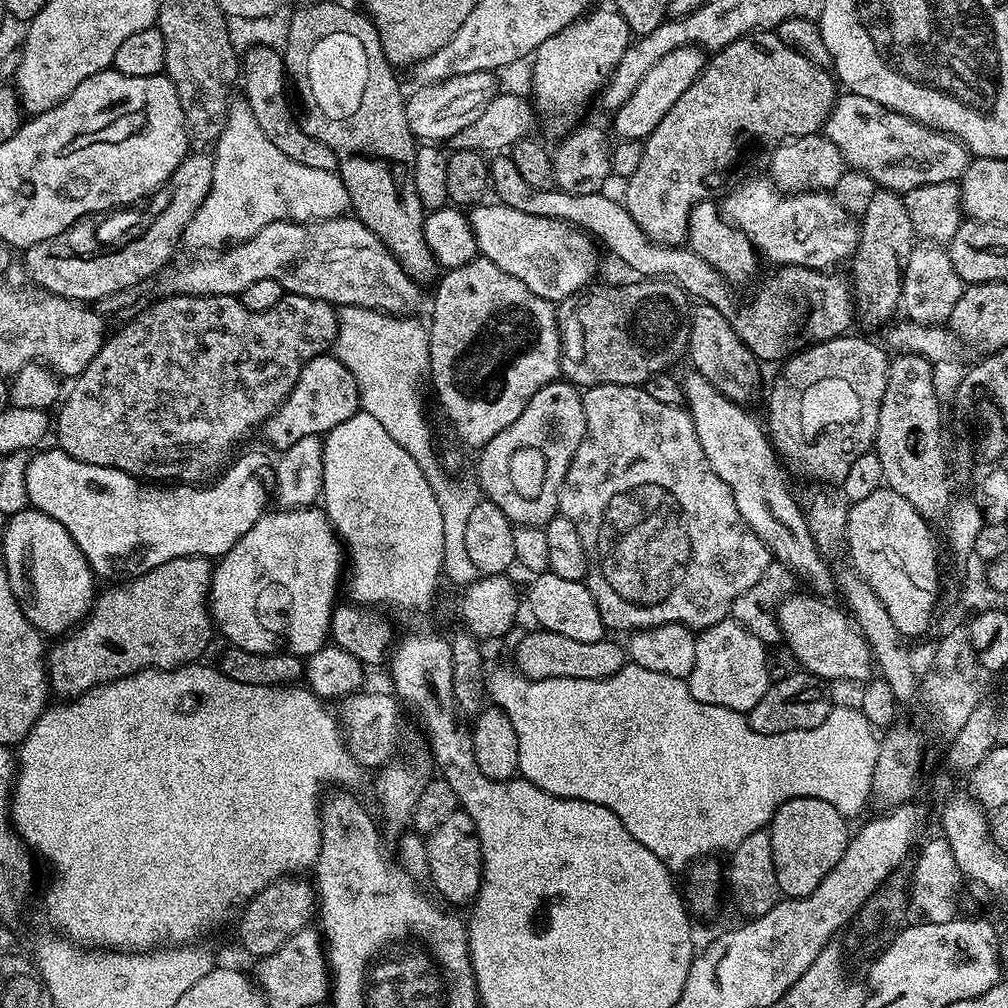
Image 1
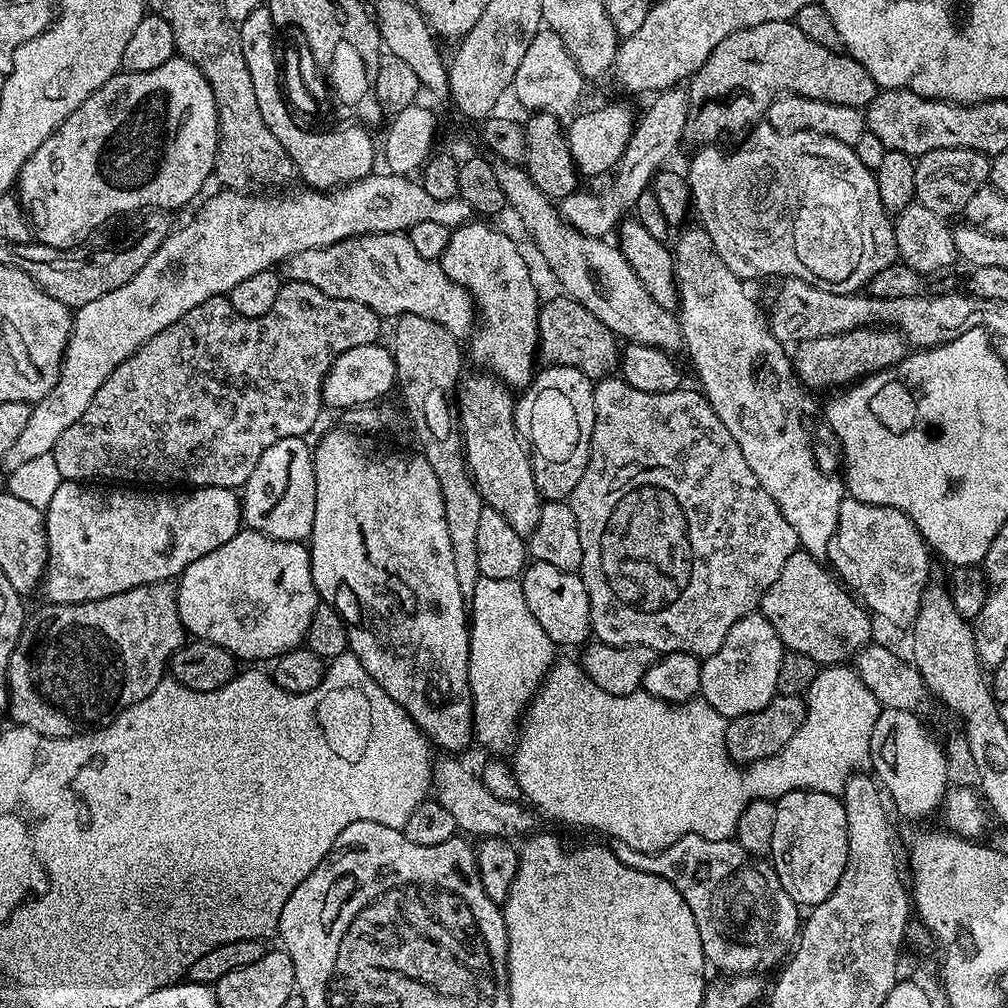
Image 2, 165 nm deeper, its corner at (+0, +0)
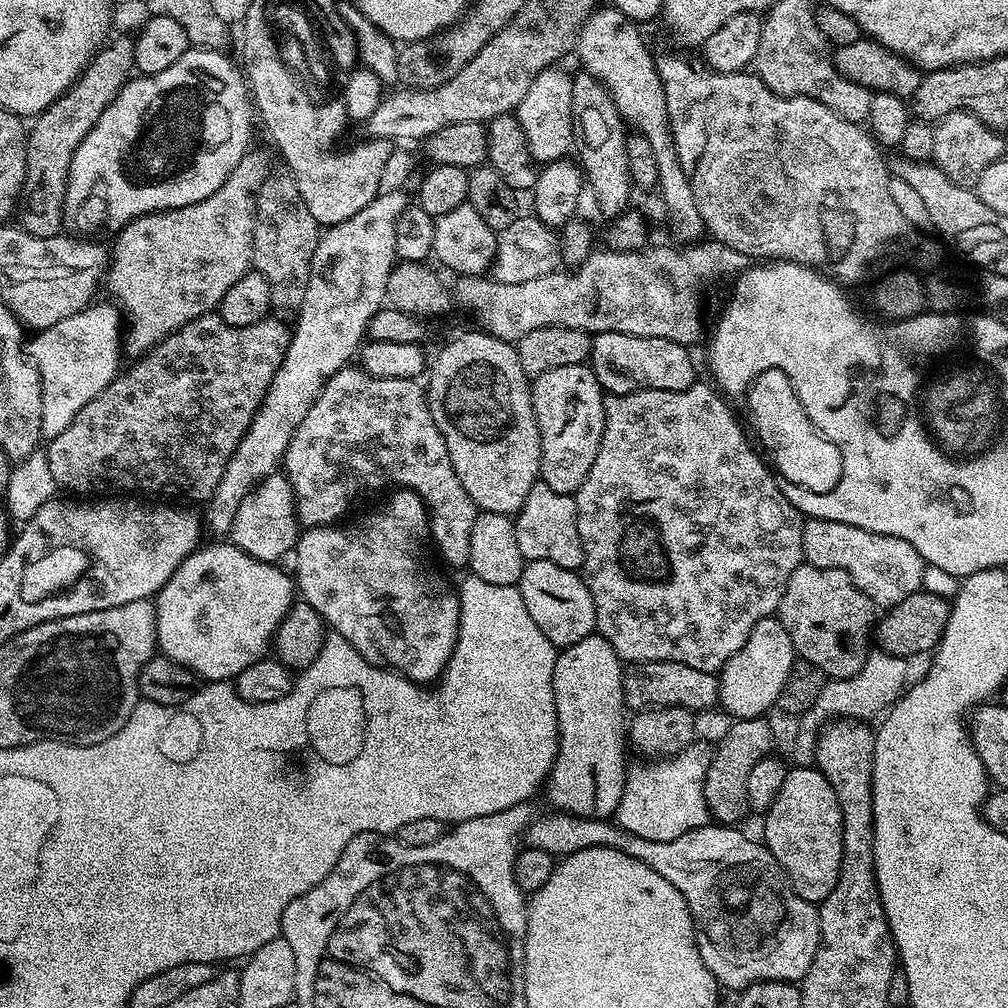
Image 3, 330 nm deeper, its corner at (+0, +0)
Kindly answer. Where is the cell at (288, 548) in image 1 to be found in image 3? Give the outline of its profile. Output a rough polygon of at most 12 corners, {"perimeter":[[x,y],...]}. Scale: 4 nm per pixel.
{"perimeter":[[230,542],[156,593],[156,643],[201,681],[269,655],[294,580]]}

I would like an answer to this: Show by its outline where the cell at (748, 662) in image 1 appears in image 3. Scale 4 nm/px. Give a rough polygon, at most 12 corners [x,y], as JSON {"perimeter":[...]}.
{"perimeter":[[775,615],[720,669],[719,707],[754,720],[797,658]]}

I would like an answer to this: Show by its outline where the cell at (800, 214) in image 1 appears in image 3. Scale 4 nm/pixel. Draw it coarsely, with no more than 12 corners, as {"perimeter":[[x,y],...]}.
{"perimeter":[[656,60],[712,240],[844,286],[923,258],[860,124]]}

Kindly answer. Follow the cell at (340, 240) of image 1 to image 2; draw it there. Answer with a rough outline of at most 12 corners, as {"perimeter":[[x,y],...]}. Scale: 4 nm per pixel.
{"perimeter":[[402,232],[352,236],[287,261],[291,279],[418,314],[458,338],[478,309]]}

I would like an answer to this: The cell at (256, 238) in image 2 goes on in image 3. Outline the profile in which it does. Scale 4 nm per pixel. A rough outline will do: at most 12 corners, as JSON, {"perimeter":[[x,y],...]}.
{"perimeter":[[93,303],[39,329],[45,441],[121,371],[122,312]]}

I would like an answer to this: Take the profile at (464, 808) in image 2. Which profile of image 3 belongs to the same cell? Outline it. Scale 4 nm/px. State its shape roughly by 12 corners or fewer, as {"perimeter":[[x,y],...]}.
{"perimeter":[[552,810],[527,847],[619,848],[686,898],[721,989],[800,982],[820,913],[759,839]]}

